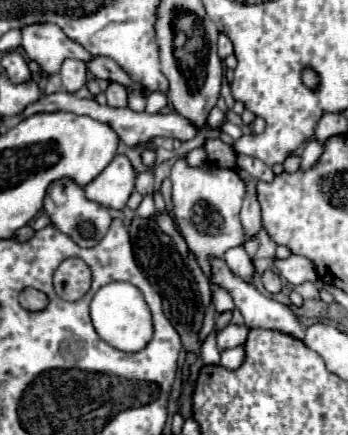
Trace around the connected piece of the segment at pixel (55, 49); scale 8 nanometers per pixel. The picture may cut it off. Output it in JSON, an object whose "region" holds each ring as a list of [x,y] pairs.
{"region":[[[34,24],[22,30],[22,48],[30,60],[40,66],[42,76],[58,74],[60,66],[68,58],[90,60],[90,52],[80,44],[74,44],[60,28],[54,24]]]}

